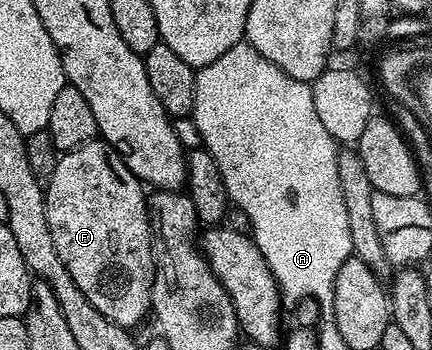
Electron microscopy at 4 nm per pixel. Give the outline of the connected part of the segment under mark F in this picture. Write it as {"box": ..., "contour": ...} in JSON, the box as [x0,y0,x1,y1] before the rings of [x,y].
{"box":[44,138,155,330],"contour":[[[100,138],[88,140],[87,143],[81,144],[78,148],[73,148],[70,152],[63,152],[58,155],[55,174],[44,185],[45,190],[45,213],[47,214],[47,226],[51,226],[51,242],[55,242],[55,250],[59,254],[61,264],[67,266],[67,274],[75,278],[75,286],[83,290],[87,302],[103,314],[111,322],[115,322],[121,328],[130,330],[136,329],[136,324],[151,312],[153,303],[153,269],[155,267],[155,232],[151,227],[151,217],[149,214],[149,205],[147,203],[147,192],[140,180],[123,162],[123,158],[117,153],[110,144],[106,144]]]}

